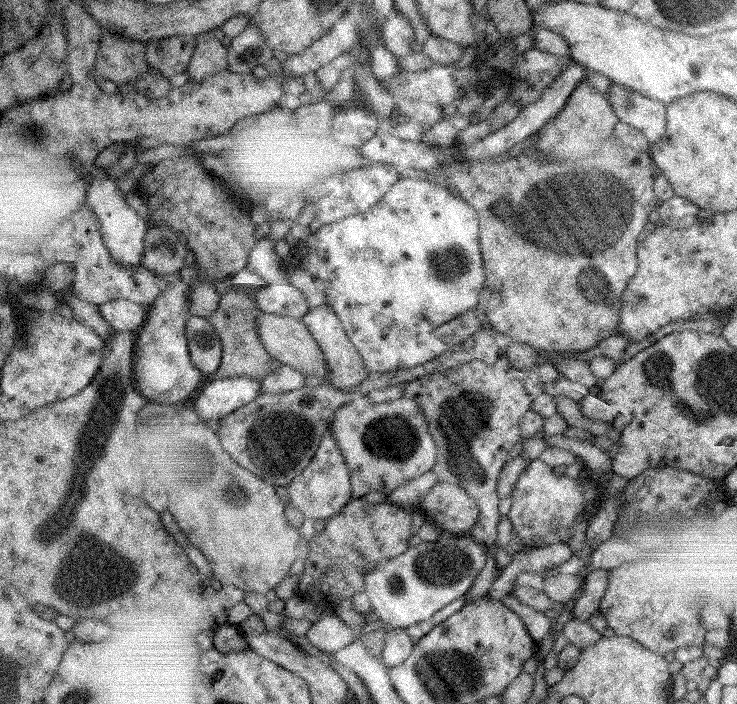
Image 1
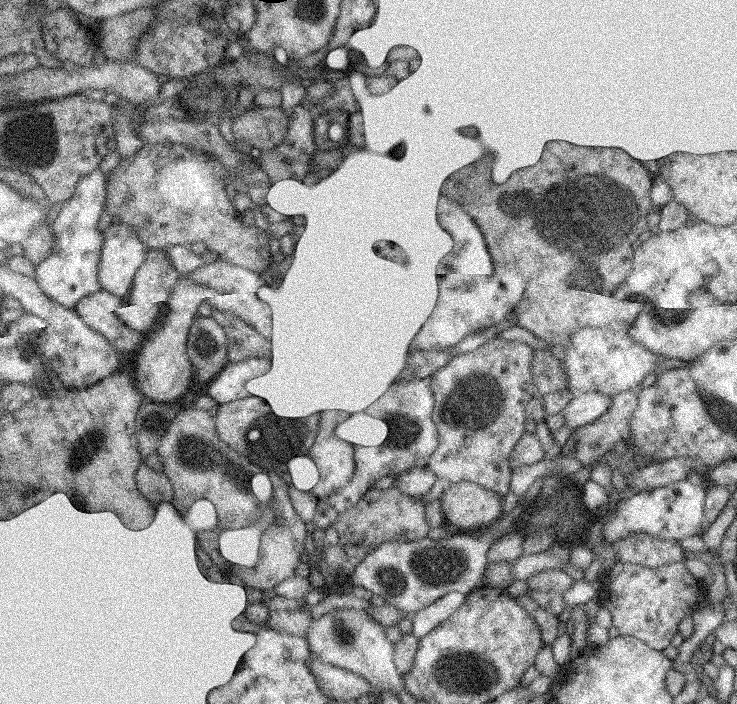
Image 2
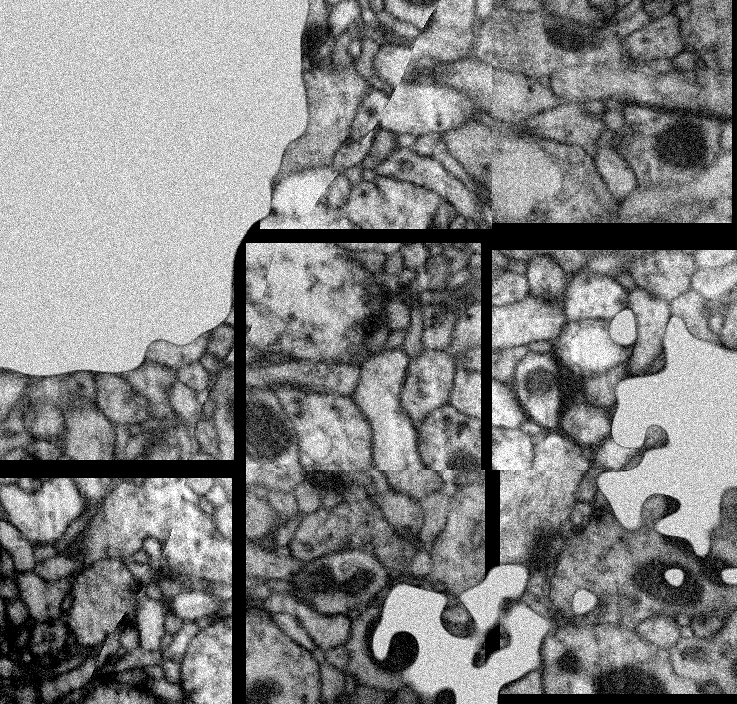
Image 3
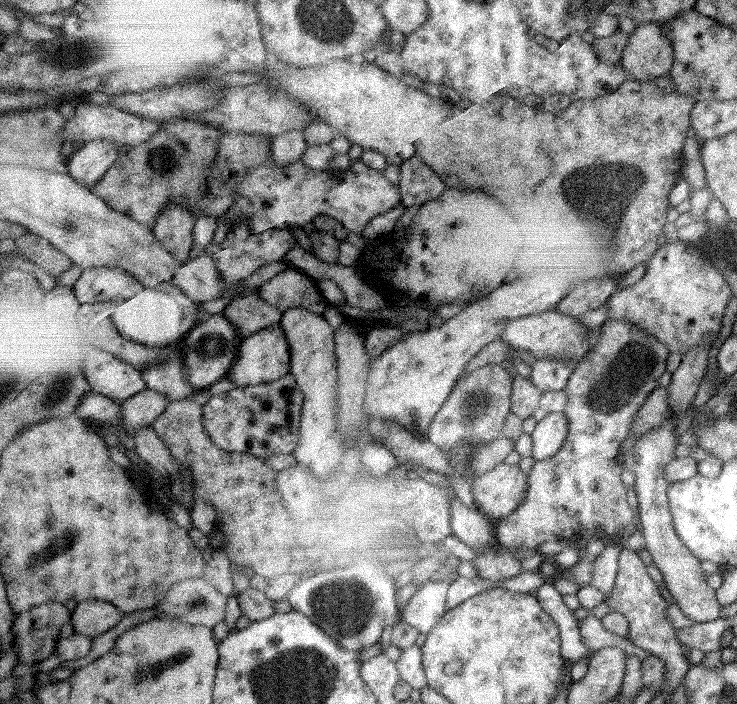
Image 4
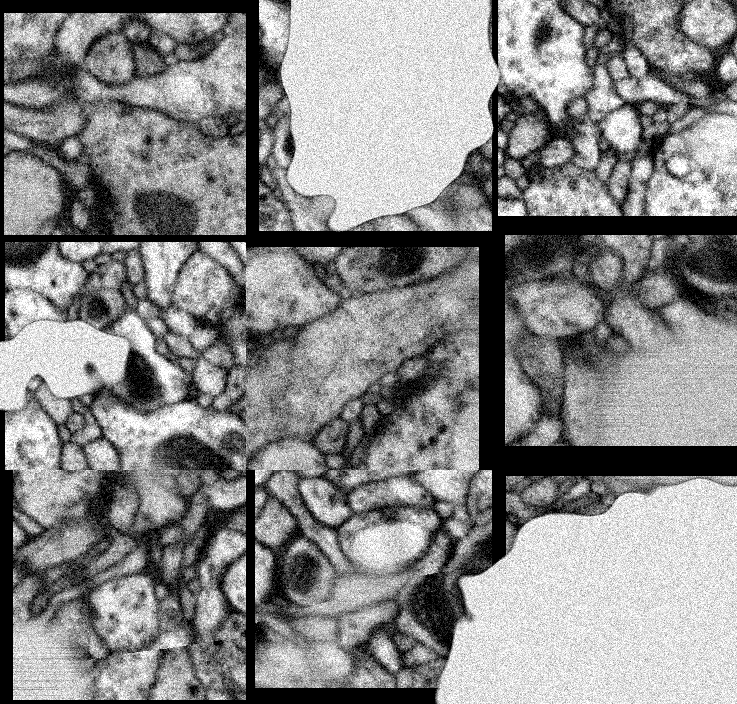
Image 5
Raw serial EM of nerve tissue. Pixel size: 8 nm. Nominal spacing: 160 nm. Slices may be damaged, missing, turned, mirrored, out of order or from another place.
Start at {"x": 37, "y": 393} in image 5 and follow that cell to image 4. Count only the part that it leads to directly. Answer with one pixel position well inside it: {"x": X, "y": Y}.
{"x": 424, "y": 610}

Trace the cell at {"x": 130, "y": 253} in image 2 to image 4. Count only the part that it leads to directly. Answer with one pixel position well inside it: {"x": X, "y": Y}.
{"x": 97, "y": 285}

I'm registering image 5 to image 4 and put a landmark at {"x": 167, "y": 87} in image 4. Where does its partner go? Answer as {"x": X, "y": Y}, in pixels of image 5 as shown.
{"x": 585, "y": 286}

